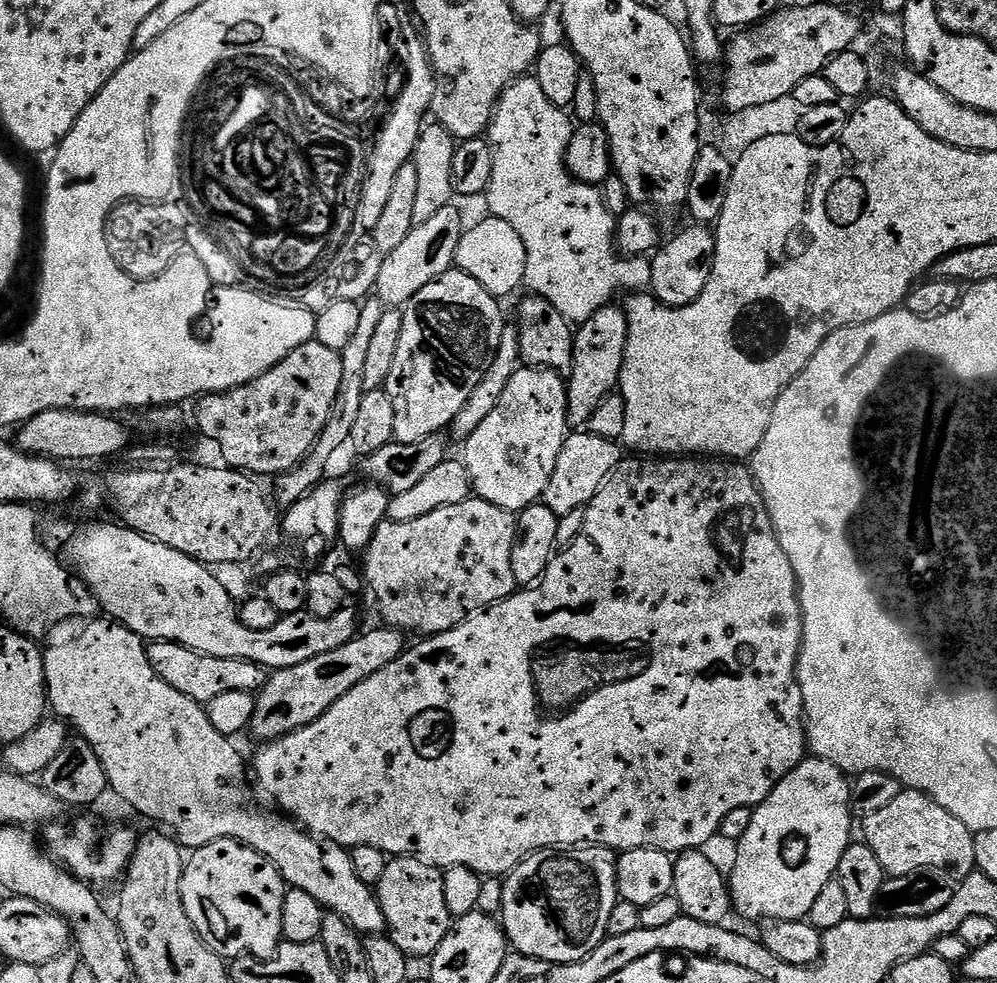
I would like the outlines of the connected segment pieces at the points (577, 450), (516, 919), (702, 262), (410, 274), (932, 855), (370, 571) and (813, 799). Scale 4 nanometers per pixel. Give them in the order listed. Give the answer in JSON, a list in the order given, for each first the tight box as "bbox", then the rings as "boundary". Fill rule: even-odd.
[{"bbox":[542,430,622,517],"boundary":[[[587,430],[573,431],[564,439],[562,454],[558,454],[554,474],[550,474],[550,486],[546,486],[542,497],[543,504],[559,517],[579,508],[587,508],[601,486],[608,481],[608,475],[620,465],[621,459],[622,448],[617,441],[598,438],[598,434]]]},{"bbox":[499,846,618,964],"boundary":[[[576,846],[571,850],[545,850],[542,852],[534,852],[530,856],[525,856],[524,861],[507,873],[506,879],[503,881],[504,893],[502,894],[502,906],[499,915],[502,917],[502,927],[504,935],[508,938],[508,943],[521,956],[529,956],[530,958],[538,958],[542,962],[554,962],[555,964],[569,964],[570,962],[578,962],[582,958],[586,958],[586,954],[590,954],[593,950],[604,941],[604,937],[608,935],[608,927],[610,926],[610,910],[614,910],[618,893],[616,891],[616,861],[617,853],[610,848],[602,848],[599,846]]]},{"bbox":[651,226,716,308],"boundary":[[[708,226],[684,228],[673,240],[665,239],[658,251],[651,257],[652,282],[651,295],[660,303],[671,308],[690,306],[706,290],[716,257],[716,233]],[[668,240],[668,241],[667,241]]]},{"bbox":[374,203,466,306],"boundary":[[[455,203],[447,204],[434,218],[412,227],[410,234],[396,249],[386,253],[382,262],[382,270],[378,270],[378,282],[374,292],[381,304],[385,306],[403,306],[422,290],[422,286],[430,286],[442,274],[446,274],[456,263],[456,251],[460,236],[464,233],[466,221],[460,217]]]},{"bbox":[863,790,976,878],"boundary":[[[901,790],[890,806],[882,806],[882,810],[867,813],[863,819],[863,843],[874,850],[874,855],[878,857],[878,862],[882,862],[889,877],[916,876],[927,868],[949,868],[957,872],[960,878],[976,871],[974,833],[958,822],[950,810],[938,806],[938,802],[931,800],[924,792]]]},{"bbox":[363,498,518,637],"boundary":[[[469,498],[460,505],[442,506],[413,521],[386,519],[374,530],[368,547],[363,549],[363,583],[380,603],[383,623],[405,633],[421,632],[421,637],[437,636],[458,626],[492,604],[510,598],[518,591],[510,554],[516,541],[517,517],[490,502]]]},{"bbox":[730,755,853,922],"boundary":[[[814,755],[801,760],[786,778],[782,778],[782,782],[778,782],[778,786],[774,786],[772,793],[752,809],[750,827],[735,845],[732,876],[730,872],[733,909],[746,919],[759,922],[807,918],[822,886],[834,879],[842,854],[846,854],[849,844],[853,843],[852,812],[852,784],[845,772]]]}]

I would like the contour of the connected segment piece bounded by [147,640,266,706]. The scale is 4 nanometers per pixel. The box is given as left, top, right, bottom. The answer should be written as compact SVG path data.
M158 640L147 645L150 666L178 694L186 694L192 700L202 705L207 705L210 698L218 698L218 694L226 694L226 690L246 690L255 693L263 689L266 679L265 669L254 662L235 660L234 658L210 658L201 652L190 650L184 644L175 644Z

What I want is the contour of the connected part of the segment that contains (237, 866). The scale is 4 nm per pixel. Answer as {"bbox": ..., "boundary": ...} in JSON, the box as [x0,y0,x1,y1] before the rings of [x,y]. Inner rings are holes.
{"bbox":[180,840,286,960],"boundary":[[[219,840],[195,849],[187,857],[180,883],[182,906],[195,926],[196,932],[221,958],[255,956],[271,960],[282,943],[282,906],[286,885],[280,871],[262,854],[238,840]]]}

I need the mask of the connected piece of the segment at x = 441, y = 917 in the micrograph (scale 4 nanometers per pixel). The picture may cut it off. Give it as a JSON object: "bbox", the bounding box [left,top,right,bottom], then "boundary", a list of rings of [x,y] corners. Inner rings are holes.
{"bbox":[374,856,454,958],"boundary":[[[397,856],[389,859],[386,874],[382,874],[382,882],[375,885],[374,891],[382,906],[387,935],[392,937],[394,946],[398,946],[398,950],[405,952],[410,958],[431,958],[438,950],[438,946],[442,946],[449,928],[454,923],[450,910],[446,910],[446,898],[442,894],[443,881],[443,871],[436,865],[422,862],[414,856]]]}

